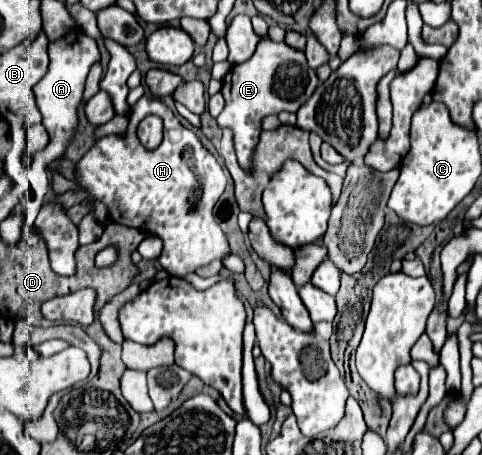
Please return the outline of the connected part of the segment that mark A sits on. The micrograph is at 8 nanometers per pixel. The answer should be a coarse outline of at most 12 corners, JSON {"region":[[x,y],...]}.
{"region":[[80,27],[50,43],[34,87],[50,143],[32,157],[46,173],[78,127],[96,41]]}

